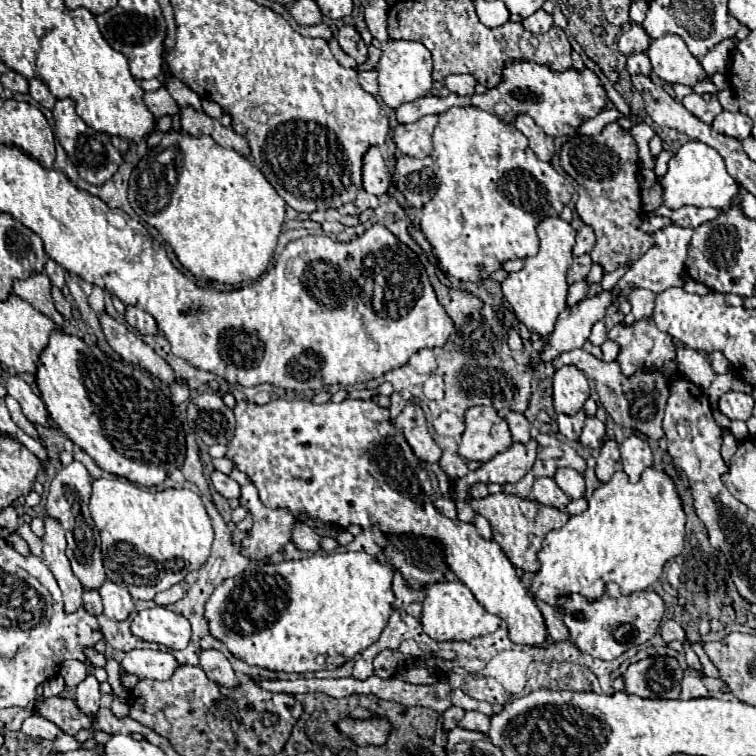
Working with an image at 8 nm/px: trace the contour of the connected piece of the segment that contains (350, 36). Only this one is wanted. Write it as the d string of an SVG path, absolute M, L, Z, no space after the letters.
M342 26L334 38L338 40L340 48L342 48L348 56L352 56L358 64L362 64L362 62L366 60L366 56L368 56L366 44L362 42L362 38L360 38L360 34L356 32L354 26Z

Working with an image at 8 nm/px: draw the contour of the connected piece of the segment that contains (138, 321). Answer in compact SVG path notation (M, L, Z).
M126 306L124 318L126 318L126 322L128 322L134 330L138 330L140 334L156 334L156 332L158 332L154 318L152 318L148 312L144 312L142 308Z

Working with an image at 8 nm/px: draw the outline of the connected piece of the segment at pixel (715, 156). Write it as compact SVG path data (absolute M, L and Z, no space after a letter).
M690 140L686 142L668 162L668 172L662 178L664 186L664 204L670 210L682 206L696 206L696 208L726 208L730 206L732 198L738 194L738 182L728 174L724 166L724 158L704 142Z

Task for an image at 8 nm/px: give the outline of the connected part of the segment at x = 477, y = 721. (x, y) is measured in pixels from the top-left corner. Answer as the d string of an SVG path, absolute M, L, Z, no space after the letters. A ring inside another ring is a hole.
M466 712L466 716L458 722L458 726L466 730L478 730L478 732L488 732L490 730L490 718L482 712Z

